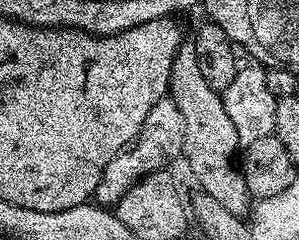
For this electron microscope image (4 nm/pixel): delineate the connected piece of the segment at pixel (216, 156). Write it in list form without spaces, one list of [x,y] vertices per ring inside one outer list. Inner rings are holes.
[[[183,45],[177,50],[175,61],[171,65],[169,78],[169,95],[179,105],[179,113],[183,113],[186,123],[185,145],[188,146],[189,159],[192,160],[193,170],[201,180],[196,186],[215,197],[227,213],[238,217],[250,214],[245,206],[246,196],[249,193],[242,175],[240,166],[233,164],[233,154],[239,151],[235,125],[231,125],[231,117],[227,117],[225,106],[221,100],[221,92],[211,89],[207,77],[199,70],[199,61],[195,61],[192,46]]]

